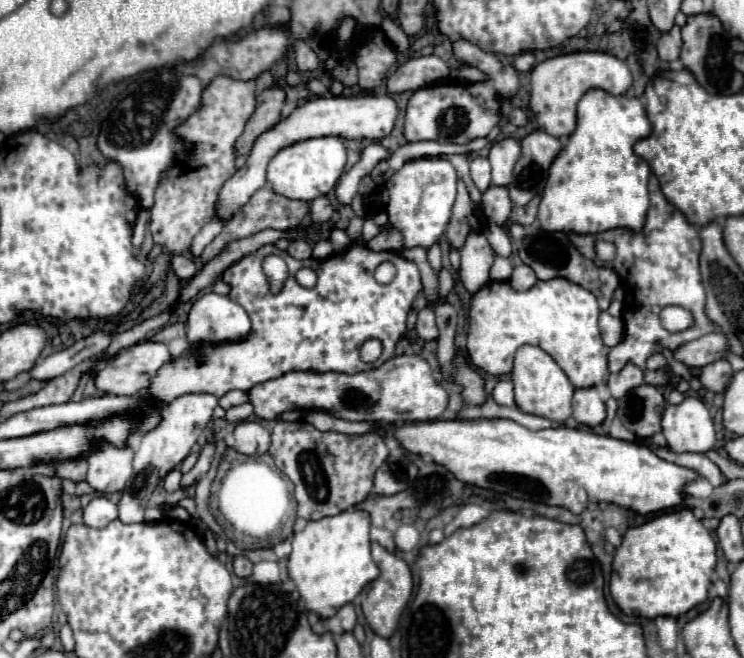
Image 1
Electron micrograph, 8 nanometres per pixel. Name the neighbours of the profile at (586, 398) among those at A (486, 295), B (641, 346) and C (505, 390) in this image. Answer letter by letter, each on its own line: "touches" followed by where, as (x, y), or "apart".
A: touches (583, 386)
B: apart
C: apart

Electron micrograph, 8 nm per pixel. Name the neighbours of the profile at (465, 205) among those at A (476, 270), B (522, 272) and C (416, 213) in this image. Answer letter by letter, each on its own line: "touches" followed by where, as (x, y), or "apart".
A: touches (467, 236)
B: apart
C: touches (452, 206)

